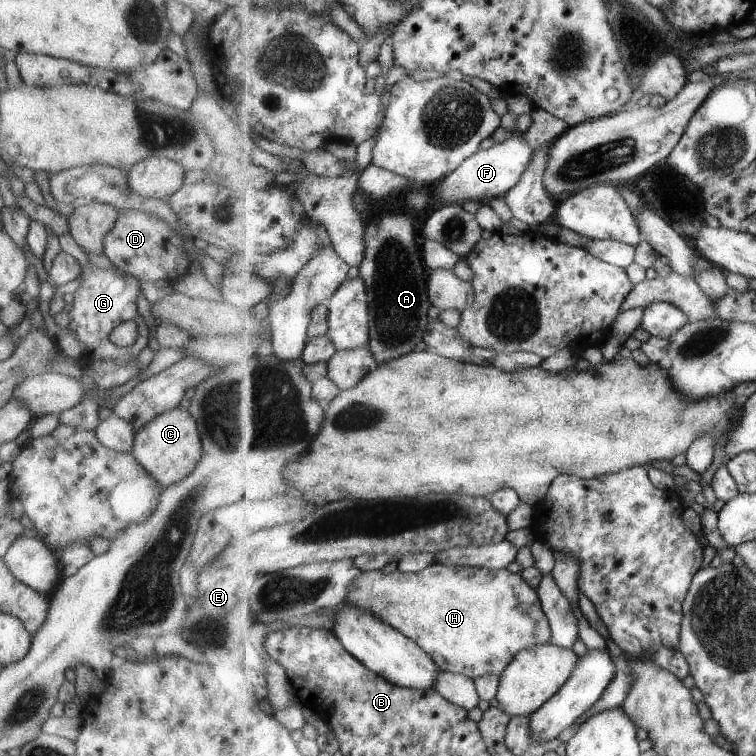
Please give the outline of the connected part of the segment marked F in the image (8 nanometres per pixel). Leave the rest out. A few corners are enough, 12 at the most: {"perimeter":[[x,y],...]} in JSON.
{"perimeter":[[517,131],[433,187],[464,204],[505,196],[535,150]]}

